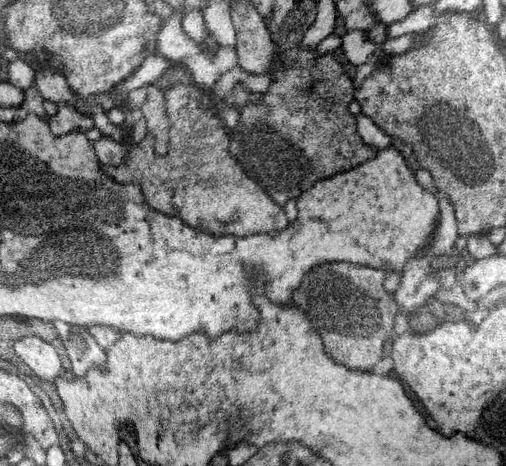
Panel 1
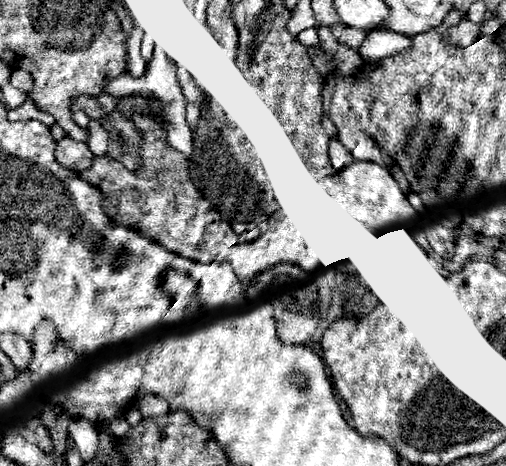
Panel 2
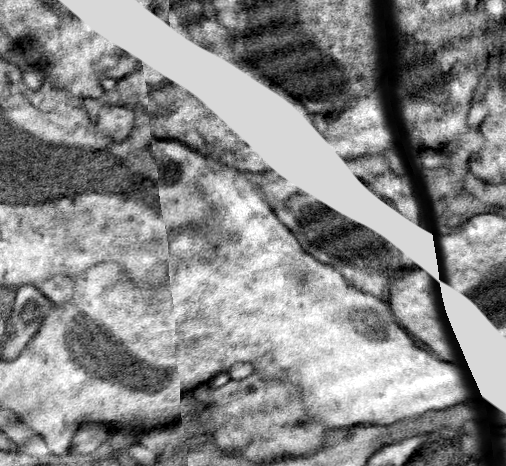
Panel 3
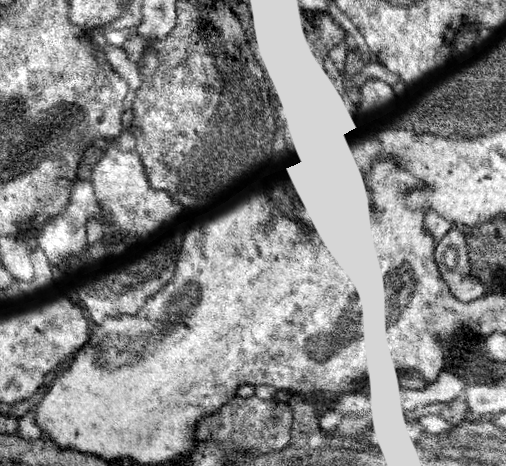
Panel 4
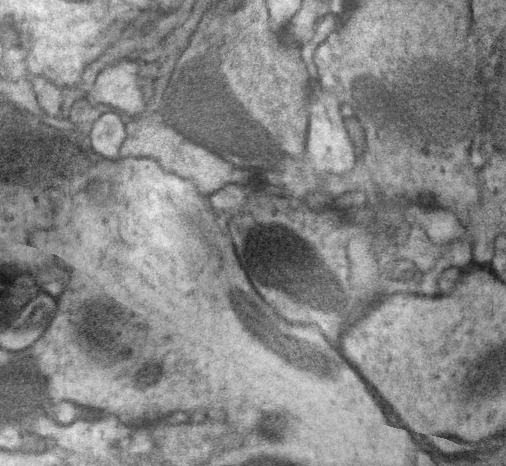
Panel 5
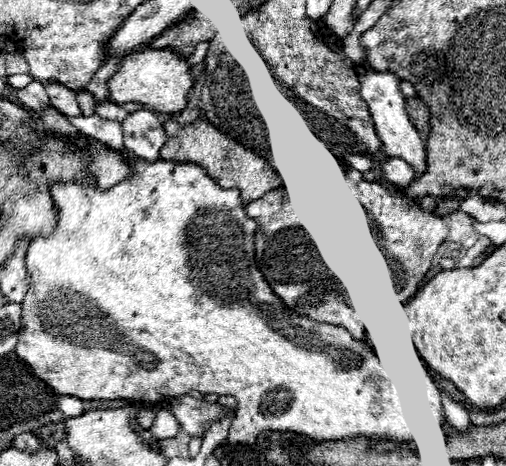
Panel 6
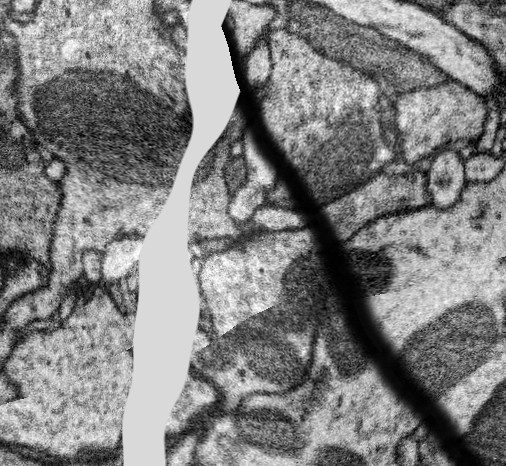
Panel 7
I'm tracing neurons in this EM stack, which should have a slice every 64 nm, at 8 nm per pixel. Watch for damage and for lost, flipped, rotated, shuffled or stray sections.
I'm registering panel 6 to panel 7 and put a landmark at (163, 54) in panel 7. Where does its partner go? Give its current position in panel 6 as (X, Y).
(412, 6)

